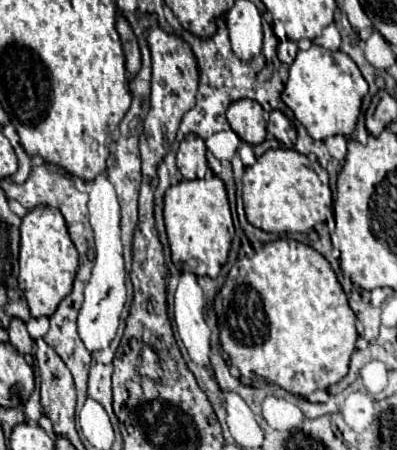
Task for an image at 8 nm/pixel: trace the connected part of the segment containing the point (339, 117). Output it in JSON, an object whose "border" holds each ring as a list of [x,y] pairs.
{"border":[[[312,44],[310,50],[298,50],[296,60],[290,66],[290,78],[284,86],[282,100],[314,140],[326,140],[334,134],[350,136],[354,132],[366,92],[368,84],[364,76],[344,52],[332,52]]]}

